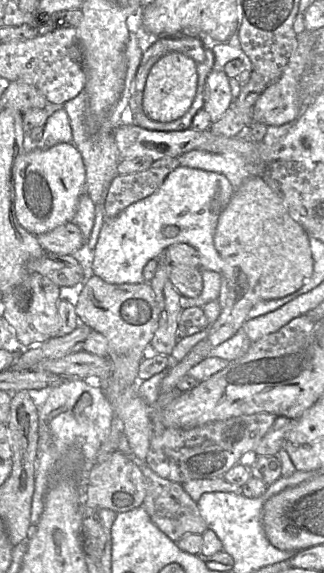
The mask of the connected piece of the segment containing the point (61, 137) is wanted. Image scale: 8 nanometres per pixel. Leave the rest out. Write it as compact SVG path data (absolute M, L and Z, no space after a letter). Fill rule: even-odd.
M63 106L55 107L55 109L43 125L43 135L40 140L34 141L30 132L24 133L23 152L28 153L36 149L48 149L59 143L72 142L72 129L66 110Z

